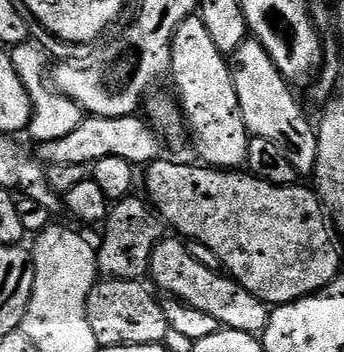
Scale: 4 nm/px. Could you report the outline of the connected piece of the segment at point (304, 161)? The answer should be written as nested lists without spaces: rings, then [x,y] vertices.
[[[247,40],[229,58],[229,71],[235,80],[235,92],[239,92],[239,108],[250,135],[263,140],[275,140],[283,148],[287,160],[298,176],[312,175],[319,156],[319,140],[314,123],[309,123],[303,107],[292,94],[290,83],[275,68],[271,56],[256,40]]]

